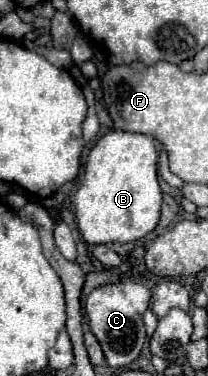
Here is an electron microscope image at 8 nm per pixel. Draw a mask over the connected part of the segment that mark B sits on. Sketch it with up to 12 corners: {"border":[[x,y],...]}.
{"border":[[113,130],[73,198],[87,244],[159,222],[157,148]]}

